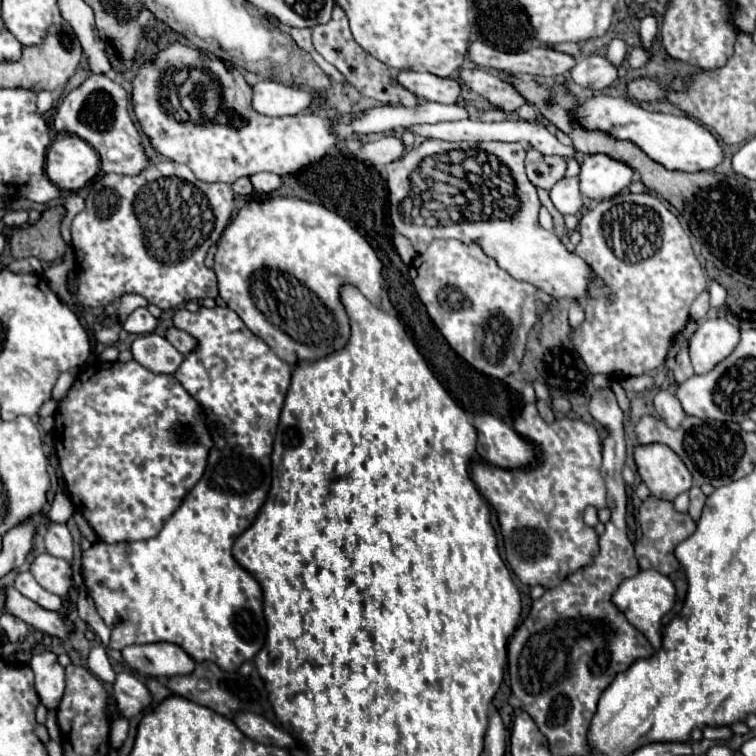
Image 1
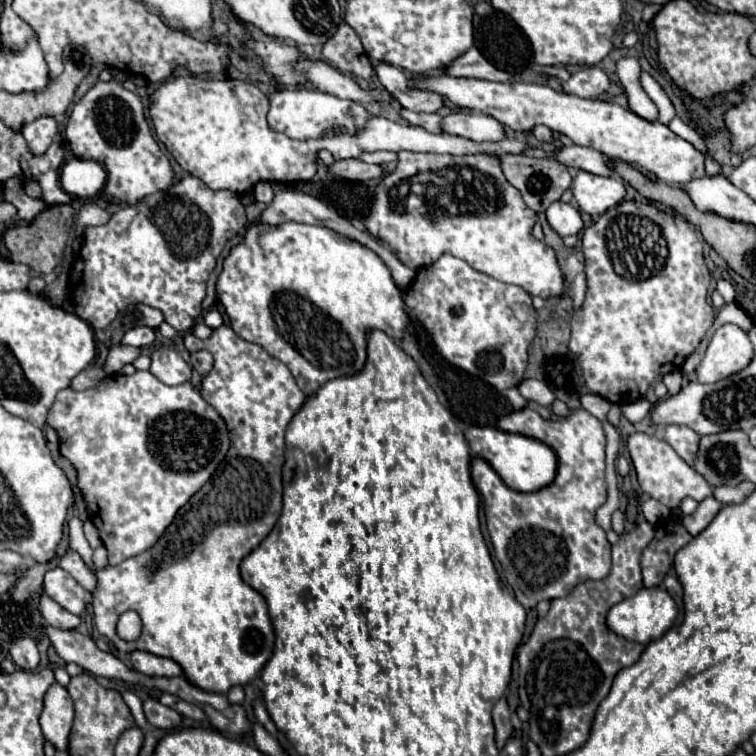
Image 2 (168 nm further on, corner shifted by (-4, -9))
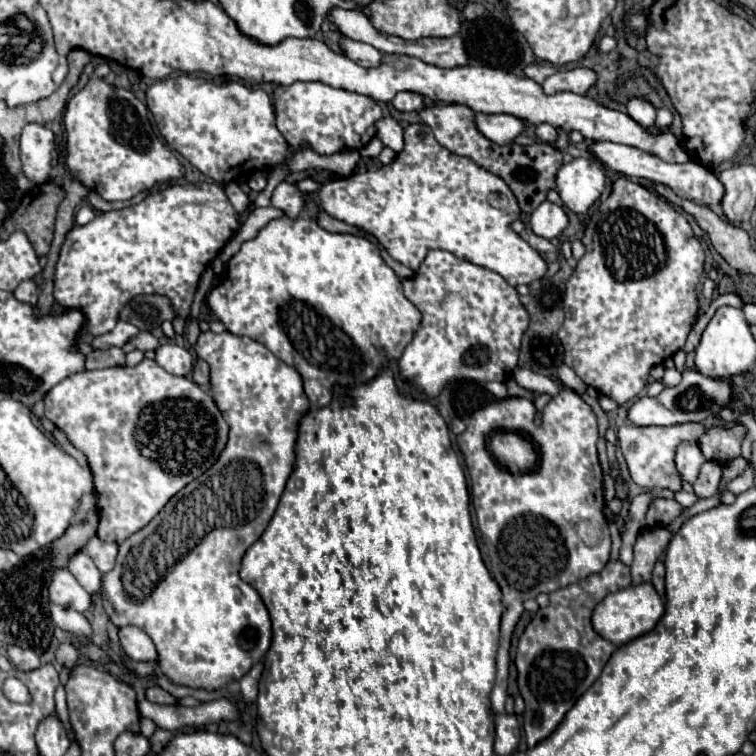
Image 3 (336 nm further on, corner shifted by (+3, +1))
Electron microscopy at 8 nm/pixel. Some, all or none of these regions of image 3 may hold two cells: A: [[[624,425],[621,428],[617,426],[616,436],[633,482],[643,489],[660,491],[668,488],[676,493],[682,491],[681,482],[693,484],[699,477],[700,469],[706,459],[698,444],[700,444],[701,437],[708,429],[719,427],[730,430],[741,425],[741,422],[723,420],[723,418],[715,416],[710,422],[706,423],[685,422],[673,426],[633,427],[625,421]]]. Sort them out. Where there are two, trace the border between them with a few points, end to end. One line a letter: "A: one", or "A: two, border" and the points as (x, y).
A: two, border (697, 445), (684, 441), (675, 450), (674, 466), (682, 481)

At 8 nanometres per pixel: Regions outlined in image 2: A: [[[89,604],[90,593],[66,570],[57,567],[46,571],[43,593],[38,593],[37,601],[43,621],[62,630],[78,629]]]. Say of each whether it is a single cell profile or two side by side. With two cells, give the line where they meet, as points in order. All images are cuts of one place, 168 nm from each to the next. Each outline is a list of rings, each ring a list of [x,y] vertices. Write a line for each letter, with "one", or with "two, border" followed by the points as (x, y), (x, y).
A: two, border (43, 593), (45, 592), (72, 613), (82, 616)

